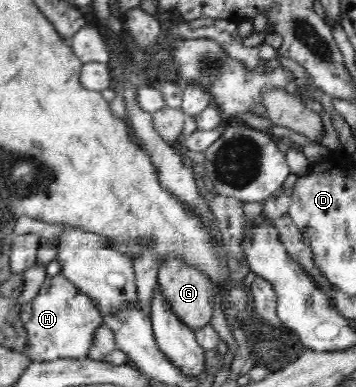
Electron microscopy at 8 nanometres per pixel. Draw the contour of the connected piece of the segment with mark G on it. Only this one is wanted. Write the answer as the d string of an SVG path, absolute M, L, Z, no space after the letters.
M169 258L160 264L157 280L159 295L186 327L196 331L210 325L215 310L214 292L211 291L210 279L203 276L202 272L184 266L184 262L176 258Z

